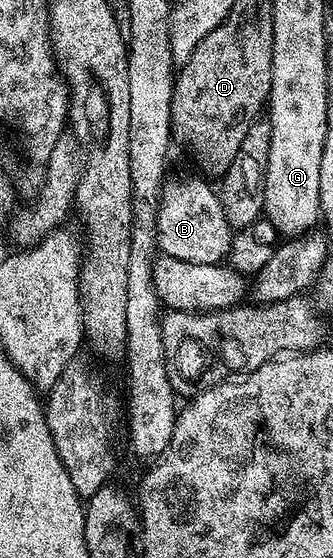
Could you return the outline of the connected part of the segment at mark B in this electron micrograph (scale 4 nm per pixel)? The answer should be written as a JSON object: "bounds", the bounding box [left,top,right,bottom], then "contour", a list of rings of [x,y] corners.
{"bounds":[155,179,233,264],"contour":[[[206,179],[175,180],[164,183],[159,198],[159,212],[155,215],[155,231],[157,233],[157,248],[164,256],[181,258],[183,262],[198,264],[220,263],[230,253],[233,229],[225,218],[225,210],[219,201],[219,193],[214,187],[206,184]]]}

